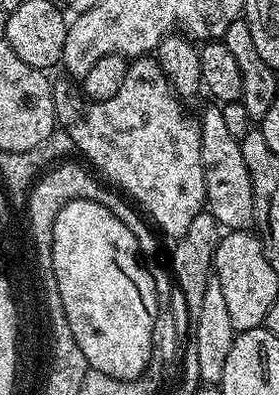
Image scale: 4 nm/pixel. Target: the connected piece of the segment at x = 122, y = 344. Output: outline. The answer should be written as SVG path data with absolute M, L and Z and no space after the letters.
M88 199L72 200L61 209L53 221L52 272L57 275L58 292L61 293L66 321L70 325L70 333L74 333L74 341L78 341L78 349L82 349L82 357L86 357L89 368L106 373L115 379L138 378L148 367L148 362L152 356L154 319L160 308L160 299L156 296L156 283L152 280L152 274L148 272L142 259L140 263L139 257L141 258L138 254L134 233L130 233L130 229L126 229L126 225L122 221L118 221L118 217L114 217L114 213L110 213L110 209L106 209L102 203Z

